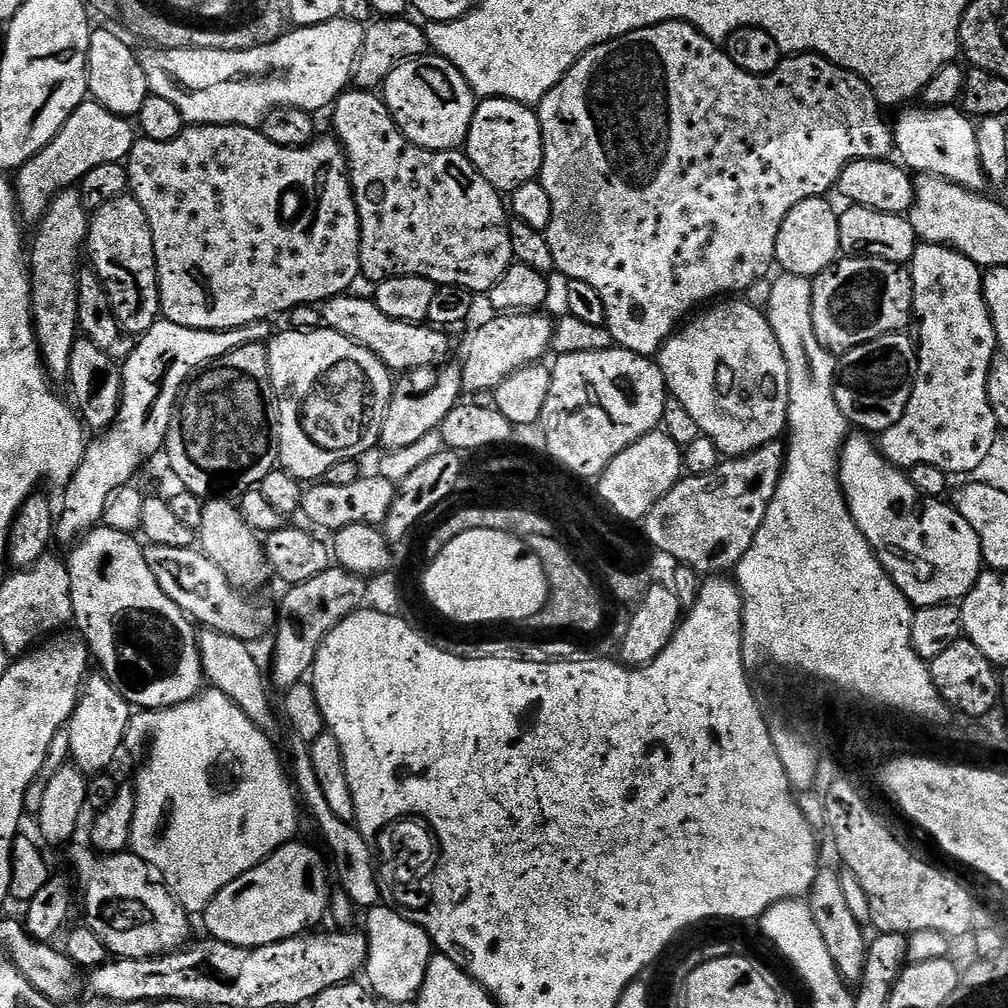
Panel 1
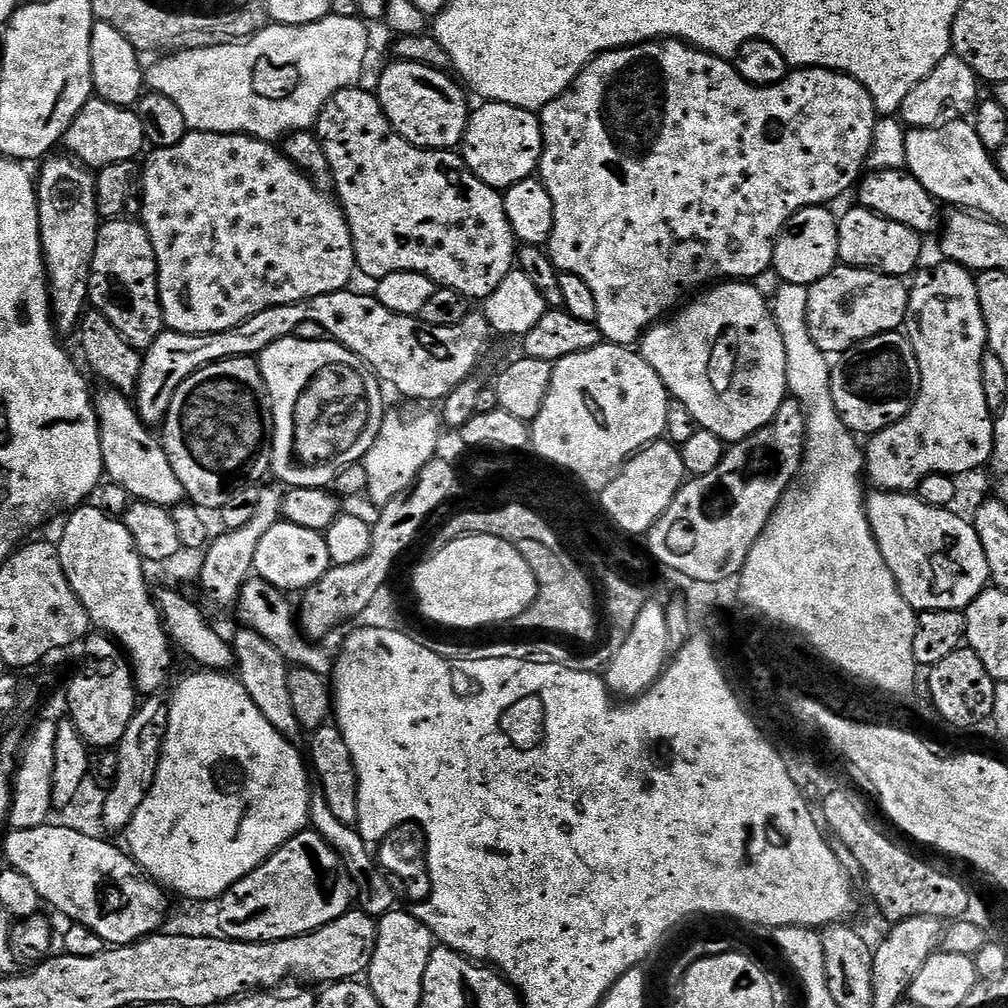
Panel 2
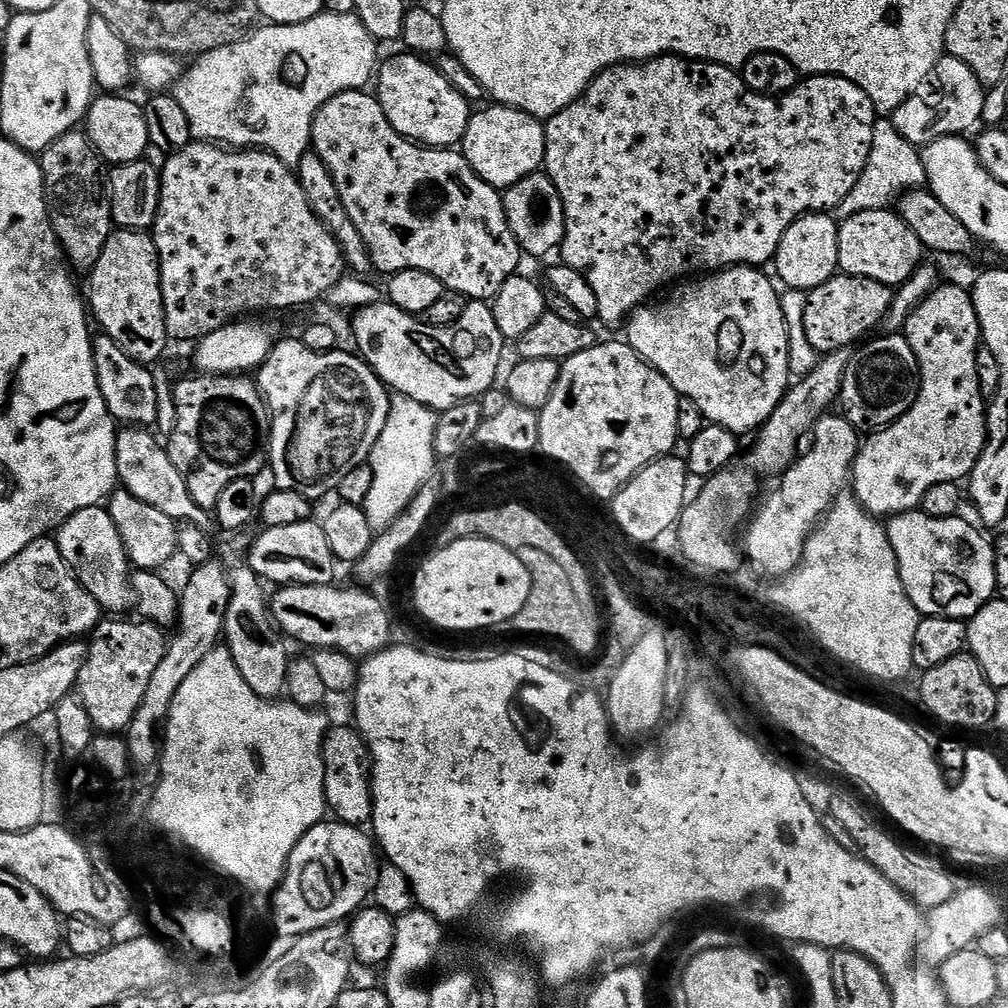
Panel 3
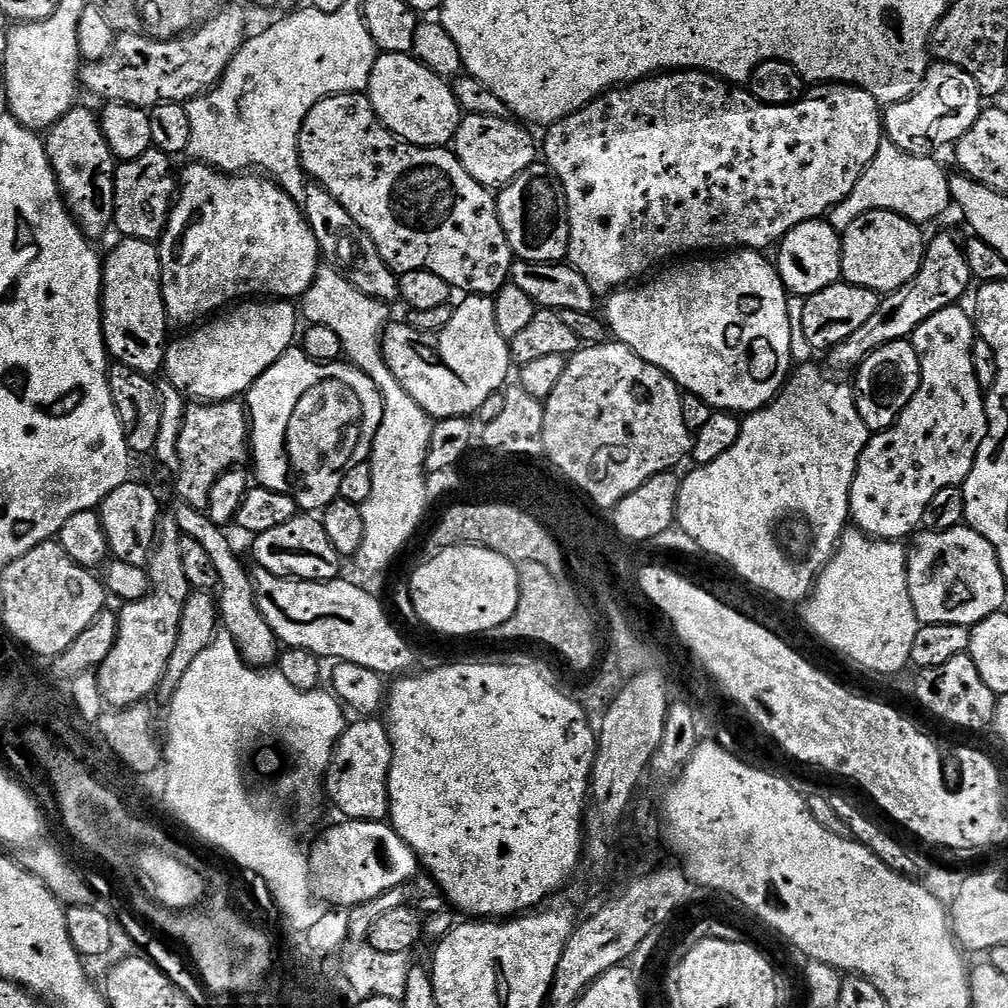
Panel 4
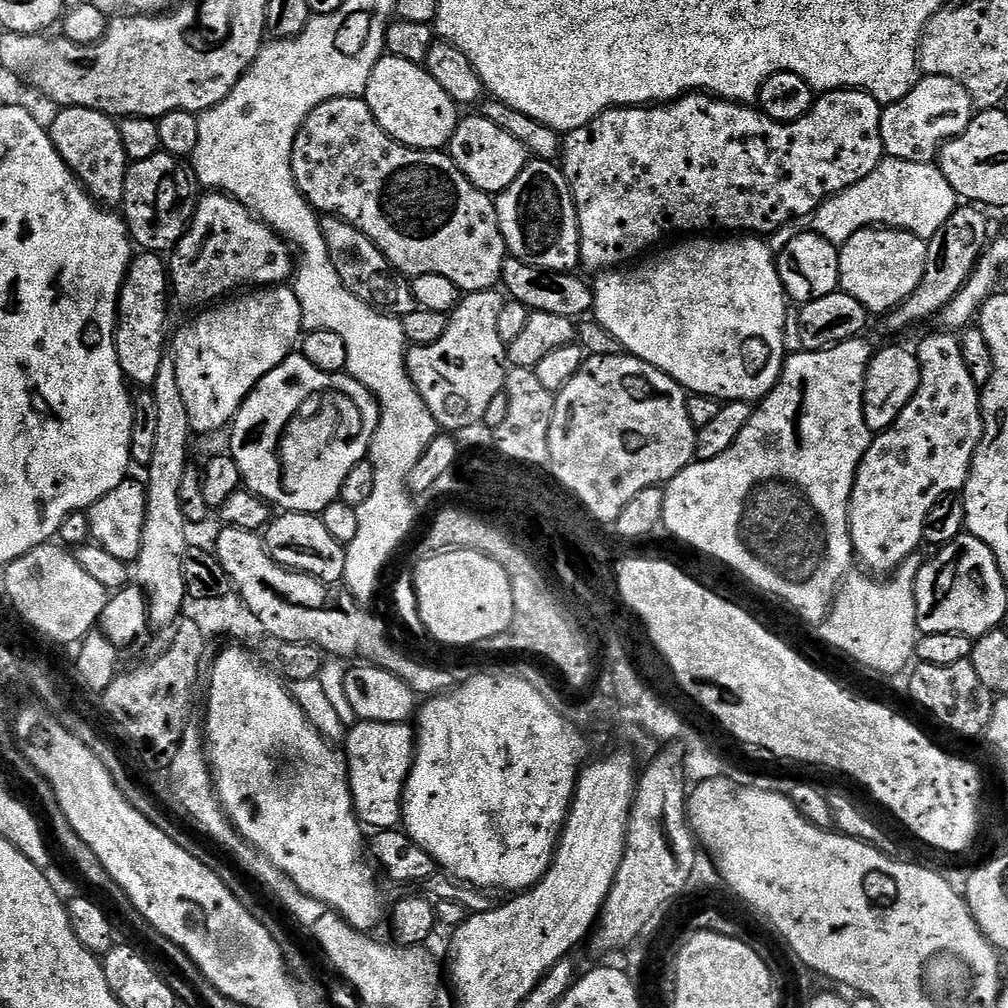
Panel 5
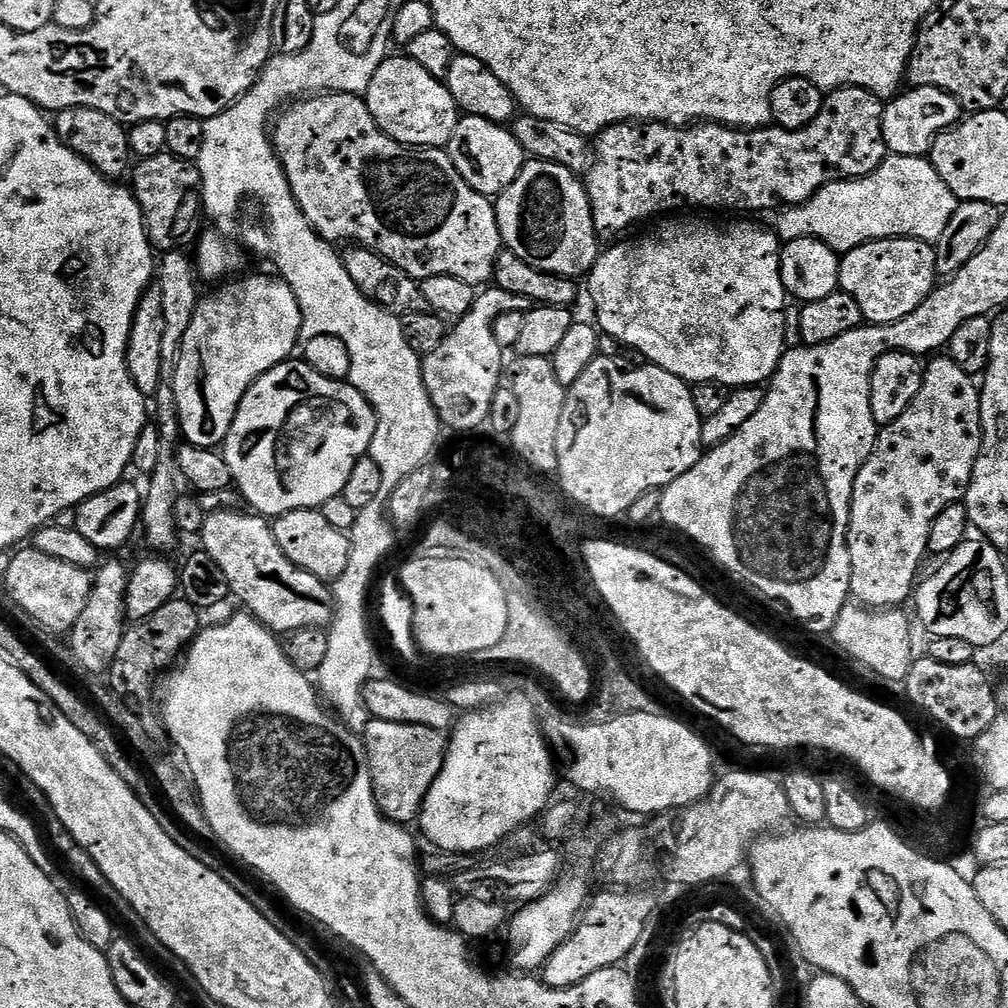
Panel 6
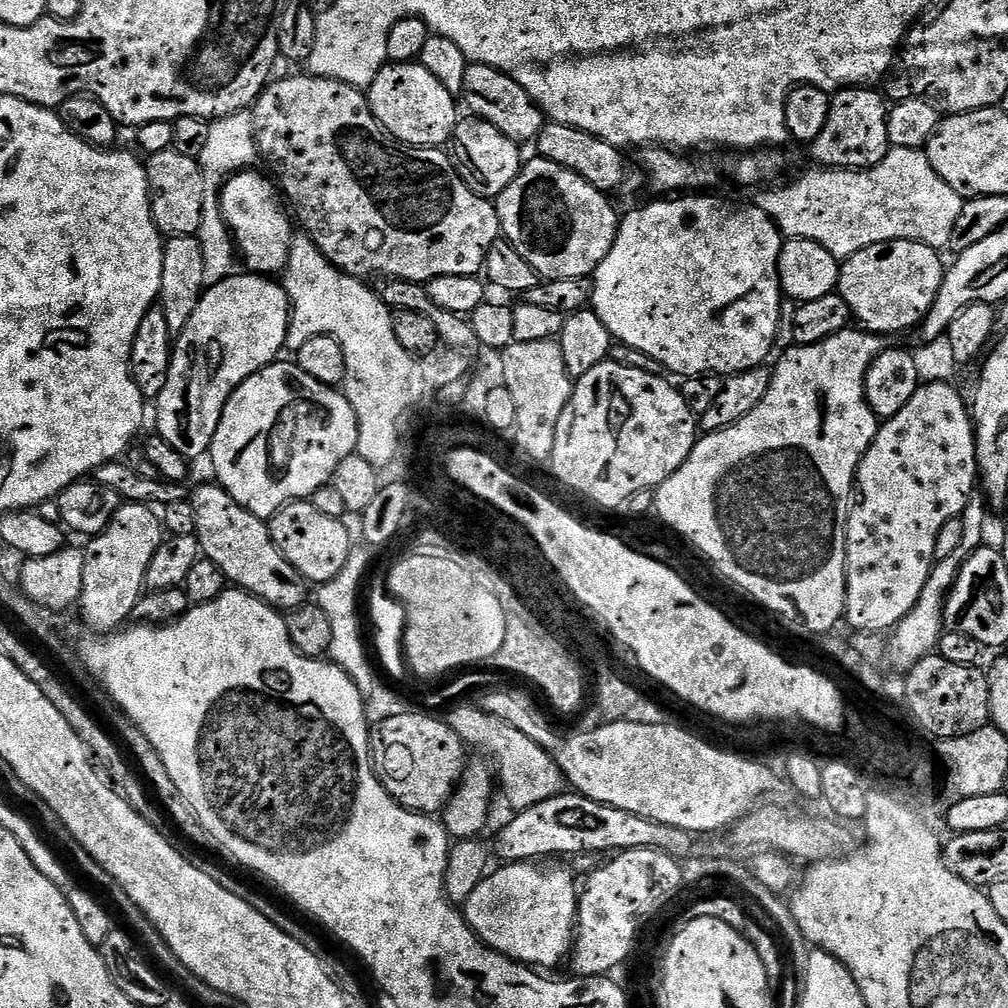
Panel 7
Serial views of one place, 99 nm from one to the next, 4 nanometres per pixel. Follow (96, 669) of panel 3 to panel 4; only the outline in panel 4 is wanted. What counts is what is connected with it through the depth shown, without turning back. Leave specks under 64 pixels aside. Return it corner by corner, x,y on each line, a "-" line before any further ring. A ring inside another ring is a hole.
161,515
158,532
156,547
152,549
152,558
146,565
150,581
150,594
138,601
125,603
122,607
124,609
119,609
120,626
114,647
96,670
99,689
102,690
105,703
111,709
128,708
131,705
143,703
150,698
148,697
150,694
153,695
157,691
167,668
167,662
174,651
174,646
176,646
182,610
190,595
186,574
182,570
182,546
180,545
182,533
175,515

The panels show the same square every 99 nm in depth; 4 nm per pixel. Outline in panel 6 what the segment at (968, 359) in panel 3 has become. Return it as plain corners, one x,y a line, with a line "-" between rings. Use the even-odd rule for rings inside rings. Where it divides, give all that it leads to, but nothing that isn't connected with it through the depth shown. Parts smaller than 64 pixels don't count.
932,358
929,362
927,361
926,367
924,368
924,381
922,382
922,386
918,390
918,394
914,398
914,402
910,402
910,406
904,411
902,415
897,418
897,420
893,424
885,424
883,427
879,429
876,445
872,447
872,452
866,458
866,462
863,466
858,470
858,474
856,475
856,481
854,482
854,490
852,491
852,505
850,506
850,522
848,523
848,553
850,554
850,562
852,563
852,591
850,593
851,599
855,601
855,603
869,609
869,610
896,610
901,607
900,603
903,602
904,599
911,597
914,592
914,585
917,583
918,577
921,575
920,572
920,563
923,562
924,556
927,557
929,555
928,551
928,543
930,542
930,526
934,526
934,518
938,518
938,514
942,514
942,510
946,510
946,506
950,506
951,504
958,504
963,501
964,495
966,494
966,490
970,486
970,478
974,474
974,466
976,465
976,459
978,458
978,454
980,453
980,441
982,439
980,434
980,388
978,387
977,381
973,379
973,377
967,376
964,371
961,370
960,367
957,366
956,363
952,361
950,358
943,358
944,360
936,360
940,358

